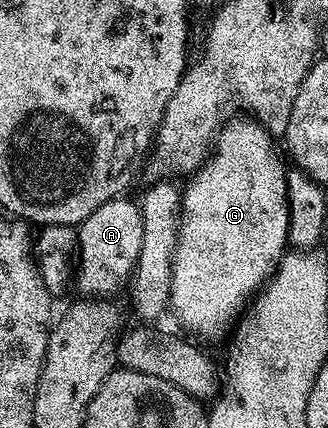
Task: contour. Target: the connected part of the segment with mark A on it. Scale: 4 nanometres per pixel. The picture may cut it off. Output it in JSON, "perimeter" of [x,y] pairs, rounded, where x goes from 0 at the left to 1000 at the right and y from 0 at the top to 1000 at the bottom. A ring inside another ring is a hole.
{"perimeter":[[[357,463],[299,481],[274,509],[238,526],[238,614],[226,626],[226,673],[256,696],[329,696],[338,682],[393,661],[433,584],[433,500],[412,465]]]}

